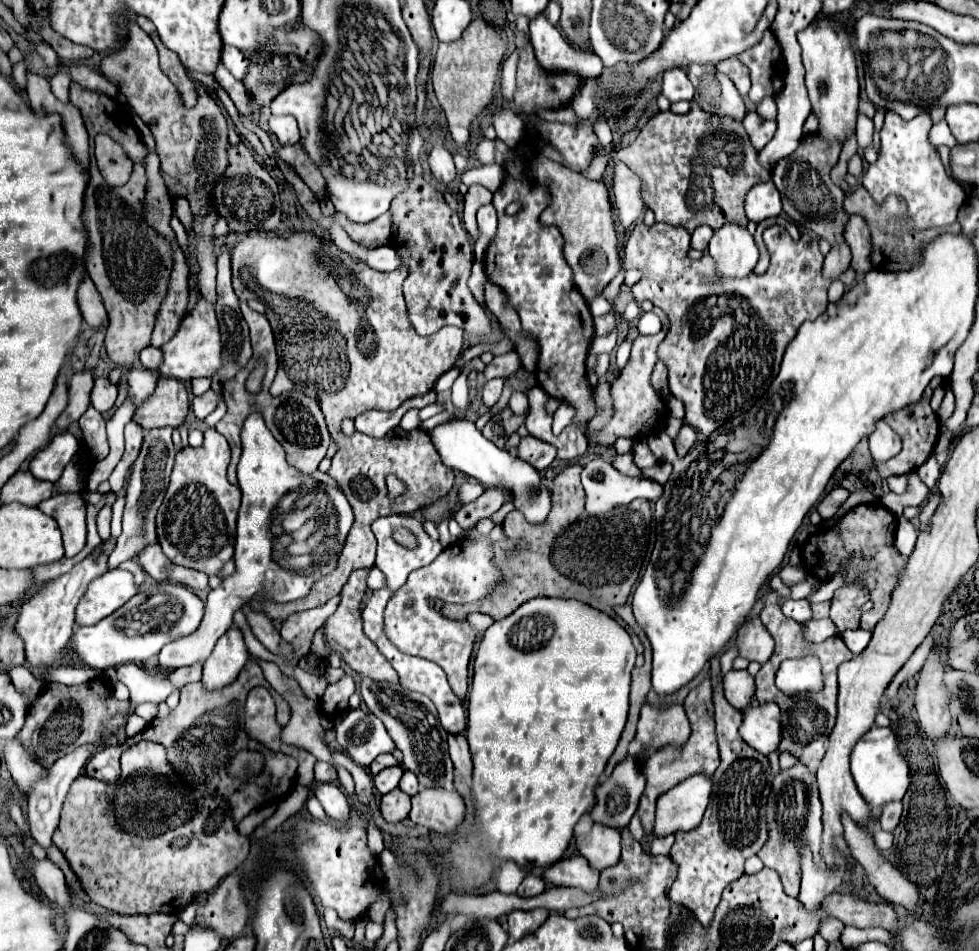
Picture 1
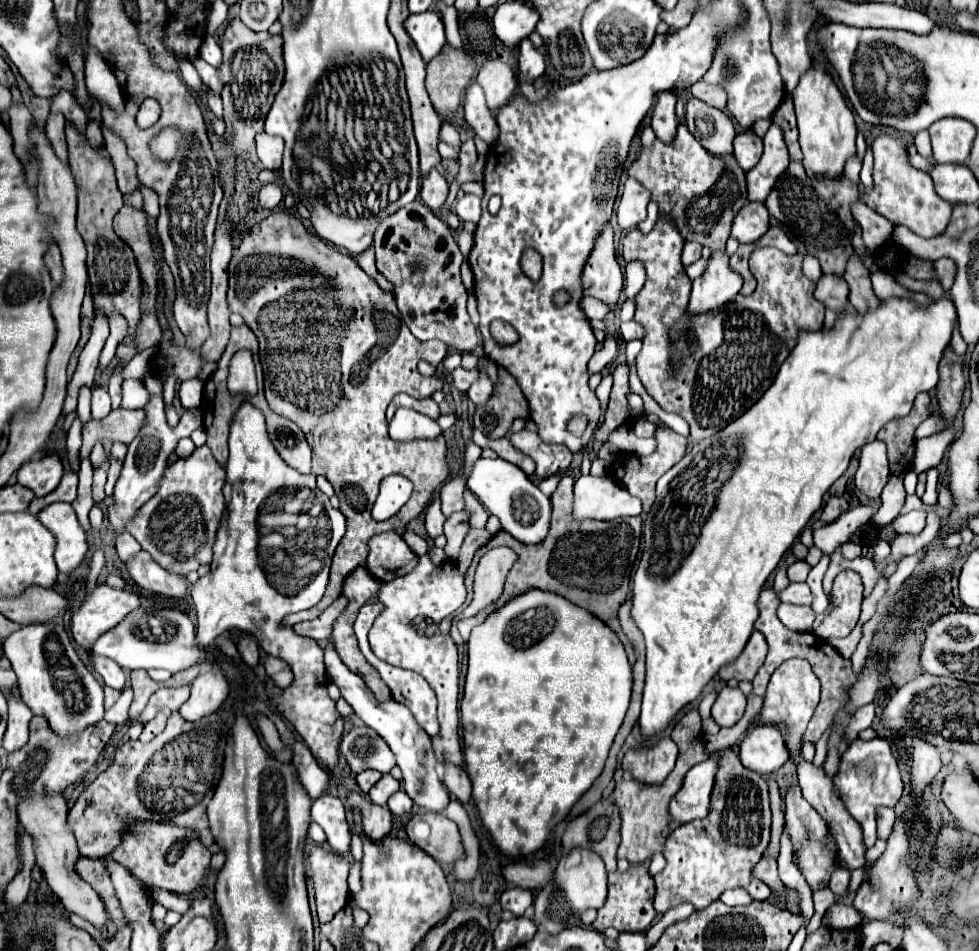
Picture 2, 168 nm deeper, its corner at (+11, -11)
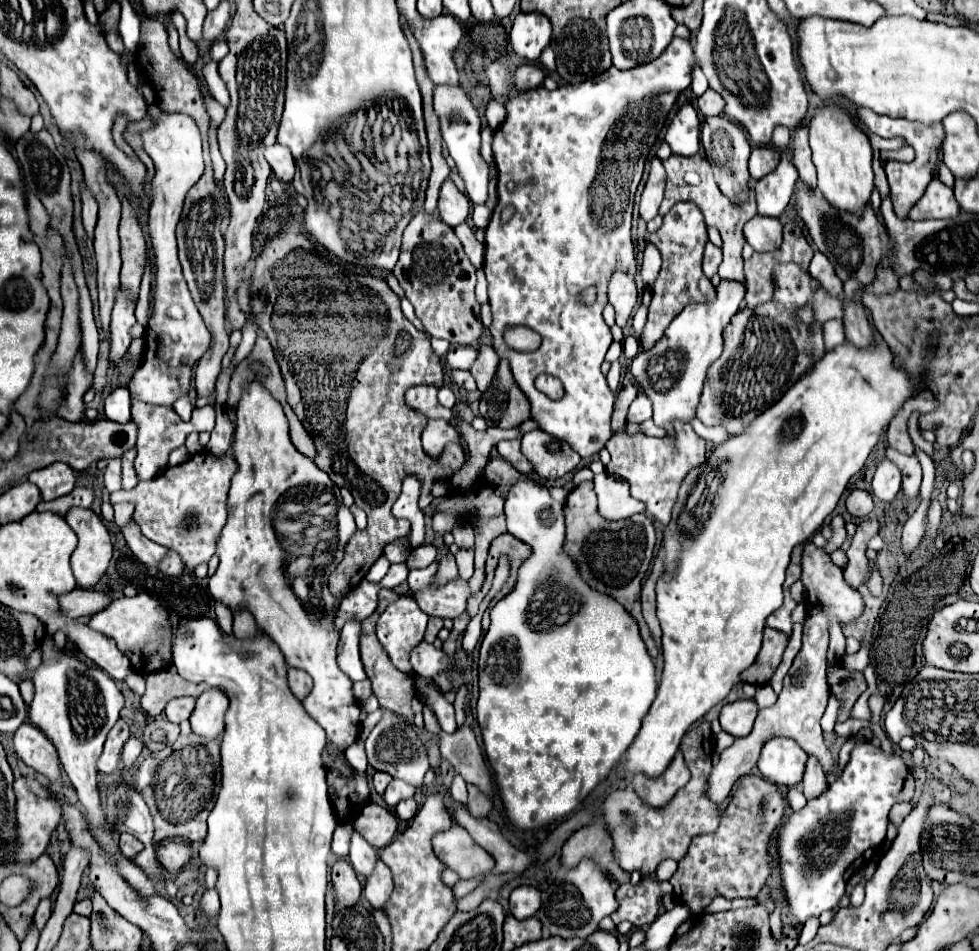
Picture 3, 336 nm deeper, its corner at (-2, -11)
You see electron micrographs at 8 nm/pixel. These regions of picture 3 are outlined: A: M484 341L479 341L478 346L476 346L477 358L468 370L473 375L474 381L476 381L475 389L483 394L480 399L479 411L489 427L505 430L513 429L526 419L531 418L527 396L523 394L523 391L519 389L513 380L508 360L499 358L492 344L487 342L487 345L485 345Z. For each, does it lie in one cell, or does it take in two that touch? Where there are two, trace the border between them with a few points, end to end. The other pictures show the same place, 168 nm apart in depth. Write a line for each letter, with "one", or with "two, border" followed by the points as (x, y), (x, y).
A: two, border (500, 358), (493, 378), (482, 392)

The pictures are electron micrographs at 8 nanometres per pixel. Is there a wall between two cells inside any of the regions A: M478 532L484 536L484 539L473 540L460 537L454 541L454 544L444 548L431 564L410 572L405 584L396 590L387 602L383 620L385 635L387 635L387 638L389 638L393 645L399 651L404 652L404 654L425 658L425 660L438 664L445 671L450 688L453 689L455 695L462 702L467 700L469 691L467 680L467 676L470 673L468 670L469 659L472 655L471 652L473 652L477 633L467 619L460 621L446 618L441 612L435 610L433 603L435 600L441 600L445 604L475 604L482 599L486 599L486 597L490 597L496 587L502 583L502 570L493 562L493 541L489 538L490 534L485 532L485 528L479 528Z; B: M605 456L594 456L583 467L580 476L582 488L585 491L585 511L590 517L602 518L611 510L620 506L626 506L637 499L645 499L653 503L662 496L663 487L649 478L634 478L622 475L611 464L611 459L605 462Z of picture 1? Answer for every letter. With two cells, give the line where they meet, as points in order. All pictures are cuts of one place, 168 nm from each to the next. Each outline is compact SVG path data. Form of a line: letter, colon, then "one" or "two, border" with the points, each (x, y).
A: one
B: one

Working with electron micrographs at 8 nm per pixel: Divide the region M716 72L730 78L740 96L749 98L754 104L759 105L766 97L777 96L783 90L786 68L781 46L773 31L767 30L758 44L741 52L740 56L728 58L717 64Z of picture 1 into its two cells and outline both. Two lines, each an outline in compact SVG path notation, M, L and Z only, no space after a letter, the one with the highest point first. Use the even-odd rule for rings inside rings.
M767 30L758 44L745 50L745 52L741 52L737 58L750 72L751 87L747 98L751 102L759 105L766 97L775 97L783 90L786 73L785 61L782 56L781 46L778 44L775 35L773 35L773 31Z
M737 57L728 58L720 62L720 64L717 64L716 72L722 73L725 77L730 78L741 97L748 97L748 92L751 87L750 72Z

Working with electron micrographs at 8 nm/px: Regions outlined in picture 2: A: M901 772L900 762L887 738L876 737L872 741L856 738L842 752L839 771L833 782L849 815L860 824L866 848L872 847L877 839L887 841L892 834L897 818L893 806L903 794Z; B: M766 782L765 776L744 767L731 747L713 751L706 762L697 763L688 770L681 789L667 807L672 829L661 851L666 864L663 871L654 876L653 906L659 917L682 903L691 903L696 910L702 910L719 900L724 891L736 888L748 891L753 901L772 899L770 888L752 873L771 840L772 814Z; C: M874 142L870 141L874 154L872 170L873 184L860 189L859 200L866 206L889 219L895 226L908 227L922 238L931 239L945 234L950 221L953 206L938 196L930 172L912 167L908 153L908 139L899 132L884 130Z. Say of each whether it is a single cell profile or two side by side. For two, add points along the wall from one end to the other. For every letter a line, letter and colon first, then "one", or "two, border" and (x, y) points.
A: two, border (892, 807), (881, 805), (876, 810), (877, 838)
B: two, border (710, 757), (717, 761), (718, 766), (707, 814), (703, 818), (677, 825), (672, 829)
C: one

